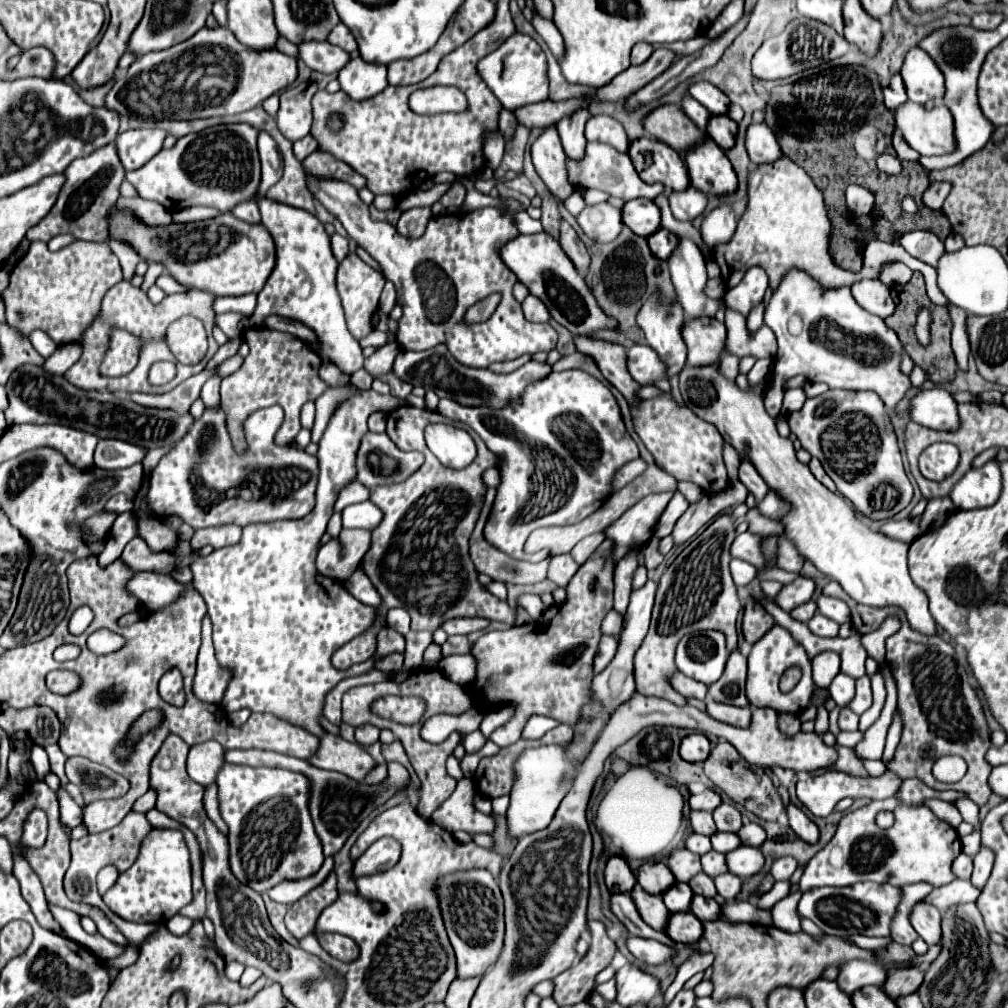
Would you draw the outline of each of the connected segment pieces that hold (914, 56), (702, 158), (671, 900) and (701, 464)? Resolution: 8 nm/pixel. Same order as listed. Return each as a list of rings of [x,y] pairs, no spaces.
[[[912,48],[904,58],[900,76],[904,80],[904,88],[908,100],[916,104],[936,102],[940,104],[944,98],[944,76],[934,64],[934,60],[920,48]]]
[[[710,138],[704,142],[704,146],[688,150],[688,154],[684,154],[684,164],[688,170],[688,180],[694,188],[712,194],[736,190],[736,174],[730,160]]]
[[[674,882],[668,890],[664,890],[664,906],[668,908],[668,912],[686,912],[690,908],[692,902],[692,890],[688,884],[684,882]]]
[[[662,392],[650,400],[640,400],[636,406],[630,406],[630,414],[634,430],[652,454],[656,466],[674,476],[676,482],[694,482],[706,494],[716,494],[728,486],[728,474],[722,460],[724,440],[720,432],[686,406],[680,406],[672,392]]]

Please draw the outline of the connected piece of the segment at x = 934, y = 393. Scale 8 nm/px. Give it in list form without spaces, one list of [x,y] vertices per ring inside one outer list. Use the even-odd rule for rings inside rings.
[[[942,388],[920,390],[908,408],[912,422],[934,430],[956,430],[960,426],[954,398]]]

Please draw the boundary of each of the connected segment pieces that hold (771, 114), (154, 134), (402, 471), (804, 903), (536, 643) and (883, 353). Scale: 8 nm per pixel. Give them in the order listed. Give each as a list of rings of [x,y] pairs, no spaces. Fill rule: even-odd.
[[[832,60],[816,68],[808,68],[798,76],[800,78],[794,84],[776,86],[770,90],[770,100],[764,110],[766,124],[774,130],[784,156],[802,166],[824,194],[824,204],[832,222],[830,250],[836,266],[858,272],[862,268],[864,246],[872,238],[892,242],[894,234],[904,234],[910,230],[928,230],[944,240],[950,234],[948,218],[942,212],[930,212],[920,202],[920,196],[930,186],[928,174],[920,166],[920,162],[904,160],[902,172],[898,176],[888,176],[876,166],[872,166],[872,162],[858,158],[858,154],[854,152],[854,132],[862,124],[866,124],[870,116],[876,118],[872,110],[880,110],[880,122],[892,124],[892,114],[884,106],[882,86],[876,74],[872,74],[872,70],[860,64],[838,64],[838,60]],[[844,184],[866,186],[878,196],[878,208],[872,210],[872,218],[876,224],[874,236],[870,232],[854,230],[852,214],[848,212],[844,202]],[[904,196],[912,196],[916,198],[916,202],[920,202],[916,214],[906,214],[902,210],[900,202]]]
[[[140,128],[118,134],[116,148],[124,170],[130,172],[144,166],[152,156],[162,150],[166,136],[168,132],[160,128]]]
[[[366,432],[356,456],[356,478],[372,490],[380,484],[404,482],[422,462],[424,454],[398,450],[388,434]]]
[[[858,882],[856,886],[844,888],[812,888],[802,894],[796,912],[800,918],[812,920],[824,934],[830,936],[876,936],[884,938],[890,934],[890,920],[900,902],[900,890],[892,884],[874,884],[874,882]]]
[[[604,540],[594,554],[578,568],[566,586],[566,602],[544,610],[536,622],[512,626],[502,632],[486,632],[472,646],[476,658],[476,678],[468,684],[468,694],[480,708],[498,708],[512,704],[514,716],[496,728],[490,740],[508,746],[520,740],[524,724],[530,716],[542,714],[558,722],[574,726],[580,718],[580,698],[588,698],[594,678],[592,660],[600,642],[600,622],[612,610],[614,564],[610,556],[610,540]]]
[[[788,270],[764,312],[764,324],[772,328],[778,340],[778,352],[772,362],[764,408],[772,418],[780,414],[778,400],[788,390],[786,382],[802,374],[810,382],[826,382],[830,388],[870,390],[876,392],[886,410],[892,412],[898,400],[912,386],[910,378],[900,372],[900,356],[904,348],[892,328],[882,318],[868,314],[856,304],[850,288],[824,290],[804,270]]]

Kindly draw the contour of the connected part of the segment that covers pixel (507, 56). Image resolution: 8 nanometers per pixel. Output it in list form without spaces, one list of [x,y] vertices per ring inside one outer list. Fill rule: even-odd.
[[[516,32],[508,40],[504,40],[494,52],[490,52],[478,62],[478,72],[506,109],[513,111],[528,104],[548,100],[546,56],[536,44],[536,40],[526,34]]]

